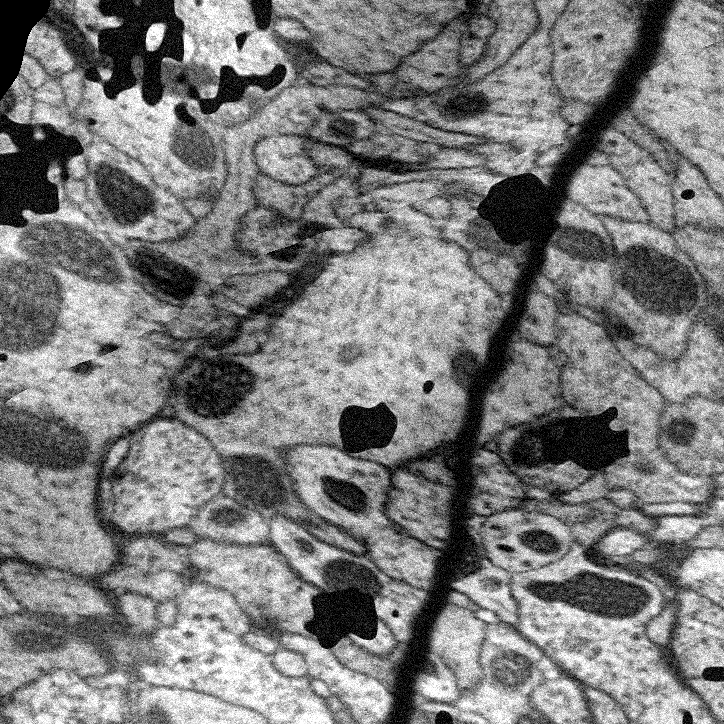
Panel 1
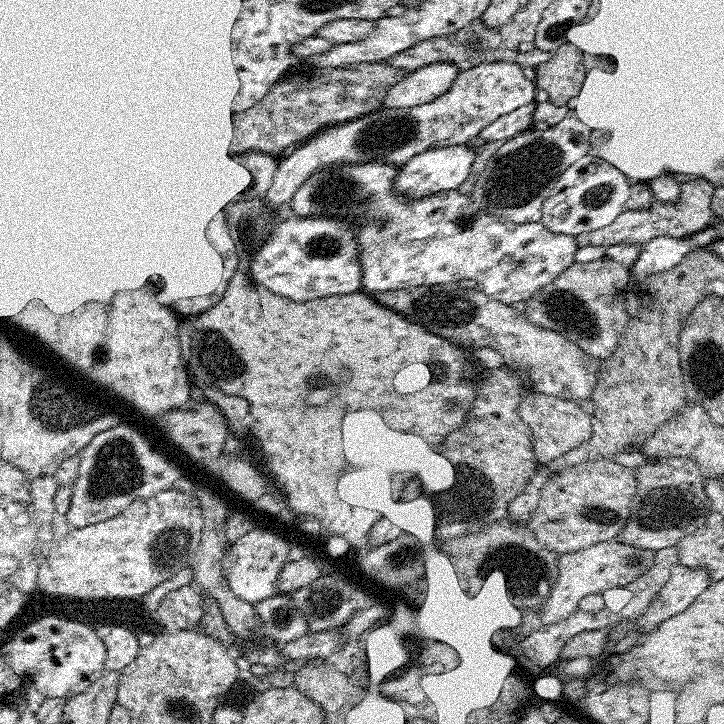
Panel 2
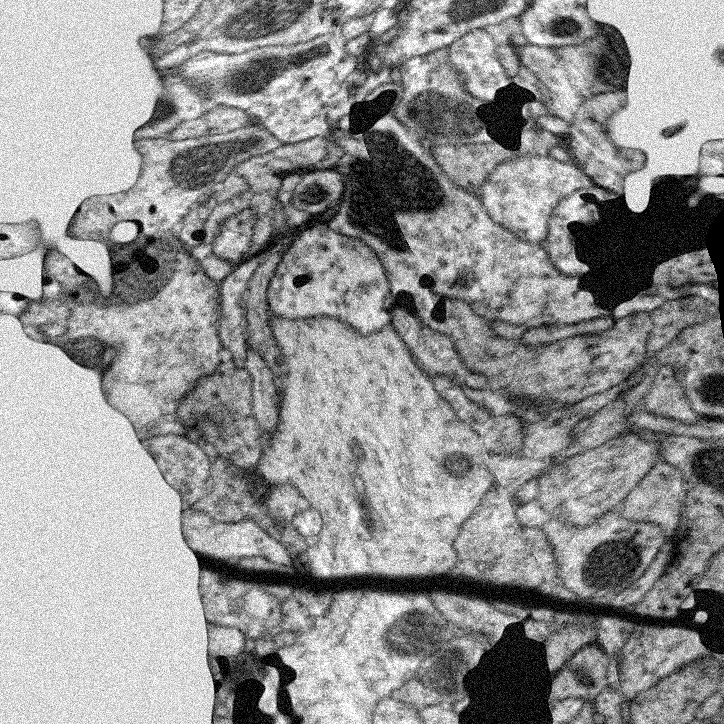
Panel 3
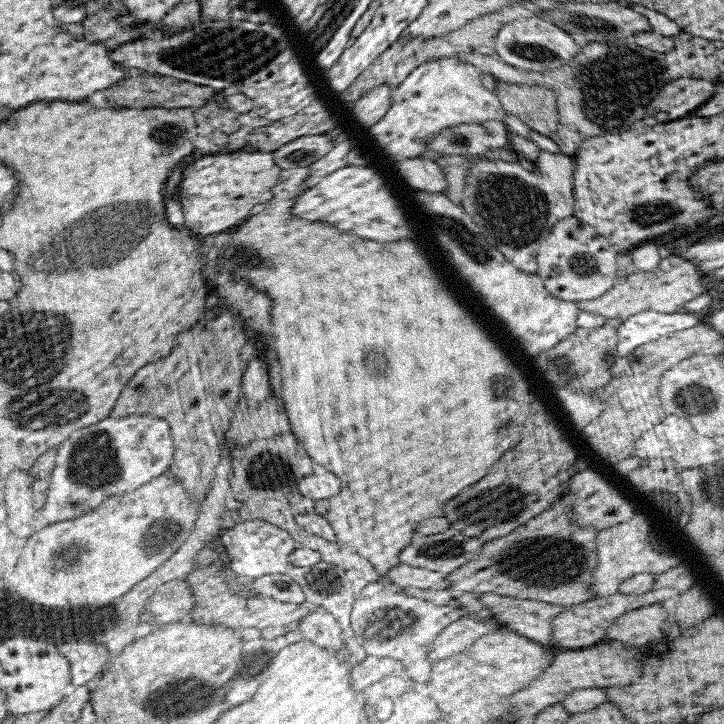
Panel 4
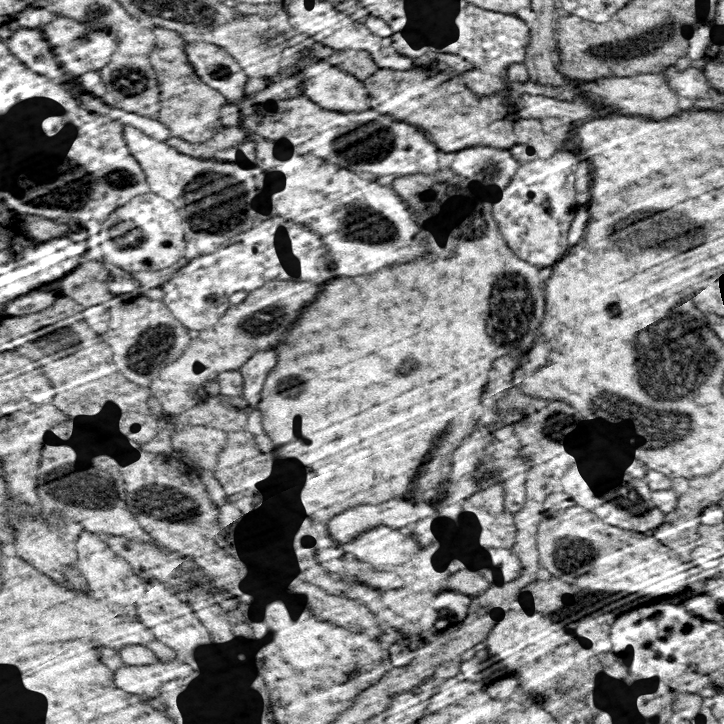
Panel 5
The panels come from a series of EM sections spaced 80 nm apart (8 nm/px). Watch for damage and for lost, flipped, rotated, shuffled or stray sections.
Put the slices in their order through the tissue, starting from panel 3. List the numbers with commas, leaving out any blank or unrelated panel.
3, 4, 2, 1, 5

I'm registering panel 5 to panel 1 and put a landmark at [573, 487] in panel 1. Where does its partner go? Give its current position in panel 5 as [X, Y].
[115, 309]

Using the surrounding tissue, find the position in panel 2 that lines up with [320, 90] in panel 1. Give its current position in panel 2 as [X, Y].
[262, 661]

